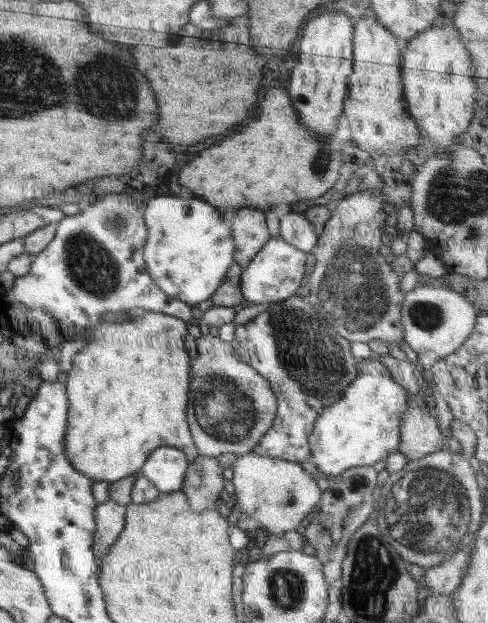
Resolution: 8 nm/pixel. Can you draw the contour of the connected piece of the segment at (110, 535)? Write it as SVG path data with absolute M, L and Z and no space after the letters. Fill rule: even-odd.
M112 501L95 507L96 529L92 549L98 563L124 530L126 512L126 506Z

